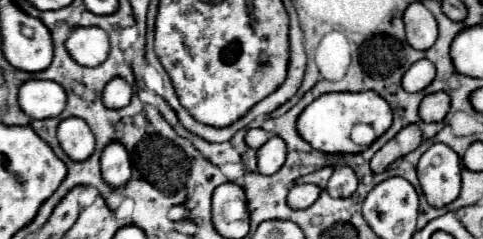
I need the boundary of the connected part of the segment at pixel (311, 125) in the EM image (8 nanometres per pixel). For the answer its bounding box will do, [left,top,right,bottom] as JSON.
[297,92,391,154]

